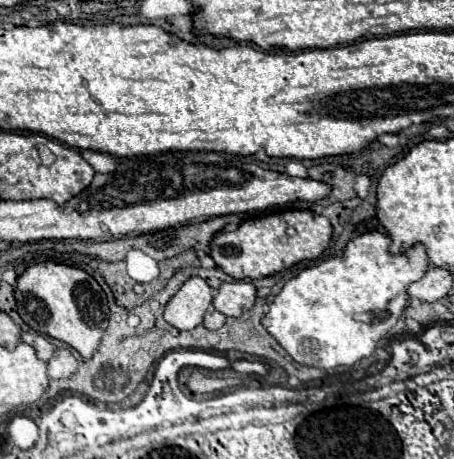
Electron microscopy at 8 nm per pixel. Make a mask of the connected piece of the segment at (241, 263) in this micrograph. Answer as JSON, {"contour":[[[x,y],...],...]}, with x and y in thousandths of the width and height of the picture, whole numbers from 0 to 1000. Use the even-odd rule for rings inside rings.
{"contour":[[[628,460],[615,468],[535,481],[522,495],[522,503],[474,512],[465,529],[465,560],[478,573],[478,582],[513,608],[570,608],[615,595],[659,569],[698,564],[725,538],[729,508],[733,495],[725,477],[711,468],[694,468],[689,460]],[[637,495],[654,503],[645,516],[632,512]]]}

